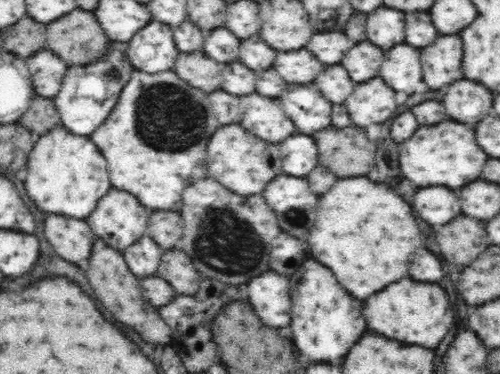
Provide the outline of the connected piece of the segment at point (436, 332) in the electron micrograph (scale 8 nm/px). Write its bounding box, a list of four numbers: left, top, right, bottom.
[362,279,454,349]

